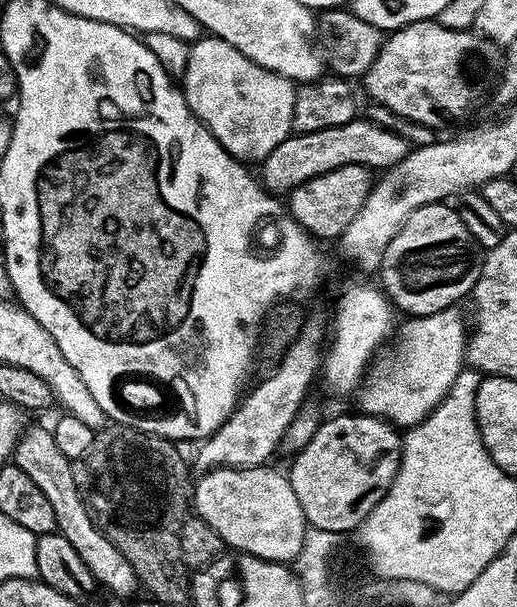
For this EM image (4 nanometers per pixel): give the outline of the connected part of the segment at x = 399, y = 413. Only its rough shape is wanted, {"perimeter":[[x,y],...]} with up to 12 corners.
{"perimeter":[[458,308],[411,317],[372,360],[358,408],[424,421],[465,368]]}

